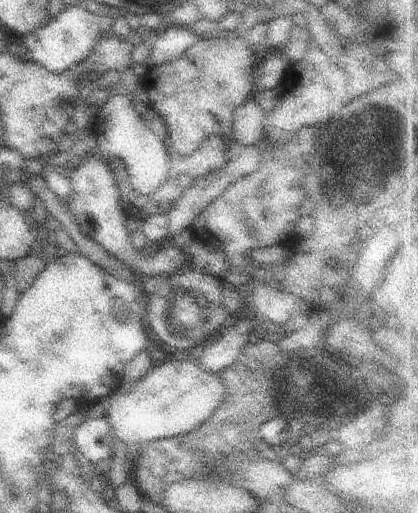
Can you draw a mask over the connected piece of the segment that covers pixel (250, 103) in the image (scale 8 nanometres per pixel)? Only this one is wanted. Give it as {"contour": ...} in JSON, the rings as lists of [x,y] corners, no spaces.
{"contour":[[[253,94],[236,108],[233,113],[233,134],[237,143],[243,146],[256,146],[263,139],[265,113],[254,100]]]}

